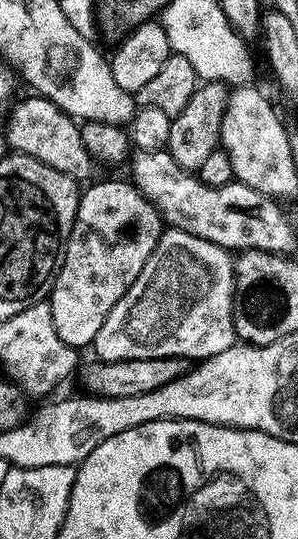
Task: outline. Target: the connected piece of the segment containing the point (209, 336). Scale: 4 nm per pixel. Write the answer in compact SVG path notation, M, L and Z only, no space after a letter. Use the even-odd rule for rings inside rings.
M168 227L161 234L149 262L141 266L141 274L125 290L125 294L109 310L93 345L100 361L132 360L133 358L165 358L181 356L191 362L208 360L221 350L229 350L237 342L235 322L237 301L235 298L235 262L228 249L217 246L205 238Z

